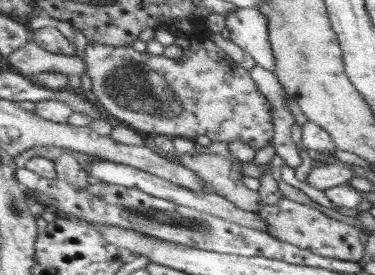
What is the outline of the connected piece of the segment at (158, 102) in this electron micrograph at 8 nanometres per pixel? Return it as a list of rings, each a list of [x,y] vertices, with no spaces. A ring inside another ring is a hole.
[[[190,38],[189,49],[182,51],[180,58],[170,59],[165,56],[150,54],[149,52],[136,51],[132,46],[112,46],[112,45],[101,45],[93,42],[88,44],[84,53],[85,65],[87,65],[87,75],[91,79],[91,91],[93,95],[97,97],[100,108],[105,109],[109,115],[113,115],[115,119],[119,119],[123,125],[132,127],[142,134],[156,135],[163,134],[169,137],[185,137],[185,139],[195,140],[199,135],[205,135],[209,137],[212,142],[223,141],[223,143],[231,143],[233,141],[241,141],[245,145],[249,145],[251,149],[255,149],[257,152],[263,147],[269,147],[272,143],[274,136],[274,125],[272,123],[272,115],[270,109],[270,103],[267,101],[267,97],[262,95],[261,91],[257,89],[255,81],[252,79],[249,71],[234,62],[221,48],[219,48],[211,40]]]

